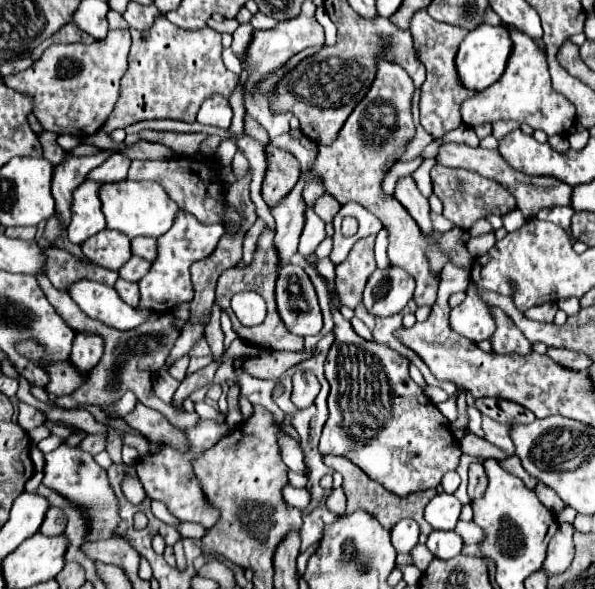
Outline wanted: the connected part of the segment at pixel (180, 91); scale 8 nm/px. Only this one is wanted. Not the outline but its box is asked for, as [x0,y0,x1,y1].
[101,16,239,134]

